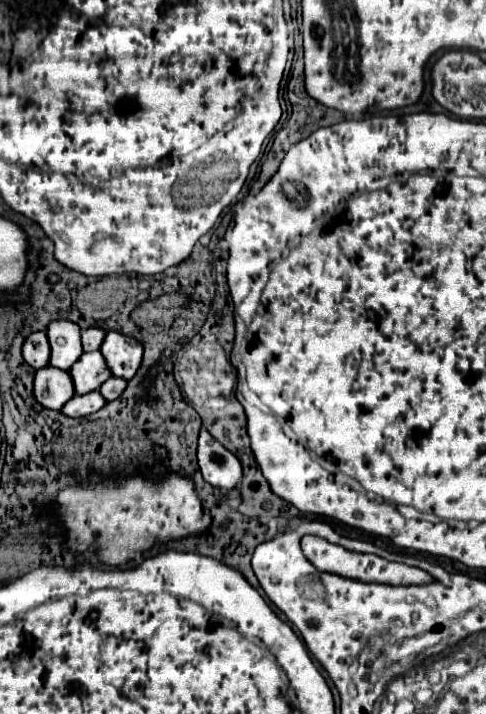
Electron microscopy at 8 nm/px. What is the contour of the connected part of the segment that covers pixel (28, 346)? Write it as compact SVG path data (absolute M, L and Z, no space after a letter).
M33 332L23 342L23 358L35 370L45 368L49 364L49 354L51 354L51 350L49 350L49 342L47 342L45 332Z

